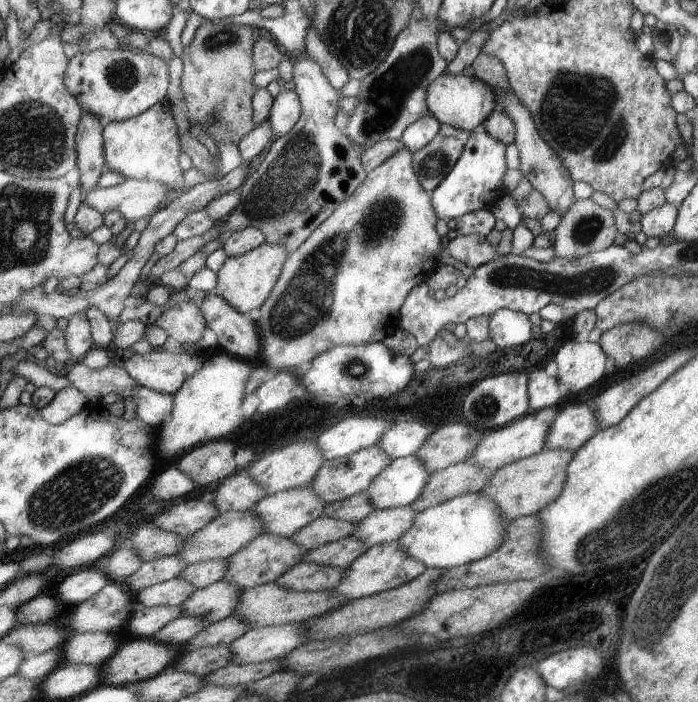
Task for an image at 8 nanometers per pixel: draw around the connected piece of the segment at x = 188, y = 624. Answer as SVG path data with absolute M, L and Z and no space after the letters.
M181 616L176 618L174 622L170 622L162 630L158 630L152 639L157 639L158 642L164 642L176 646L176 644L182 646L185 642L188 642L190 638L194 638L198 632L202 632L206 626L210 626L212 622L204 620L204 618L194 618L194 616Z

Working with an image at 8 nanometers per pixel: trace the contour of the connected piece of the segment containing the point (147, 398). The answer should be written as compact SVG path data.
M137 384L130 392L132 402L137 404L136 418L149 426L160 426L170 418L174 398L170 394L160 393Z

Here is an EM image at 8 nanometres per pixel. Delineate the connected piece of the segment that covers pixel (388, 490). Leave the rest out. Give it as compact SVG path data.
M406 456L378 474L369 486L368 497L376 509L412 505L433 472L418 456Z

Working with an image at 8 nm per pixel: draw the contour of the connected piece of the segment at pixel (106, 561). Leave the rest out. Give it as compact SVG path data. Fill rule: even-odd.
M117 547L110 554L102 556L92 565L96 570L104 572L111 581L122 582L144 564L134 548Z

